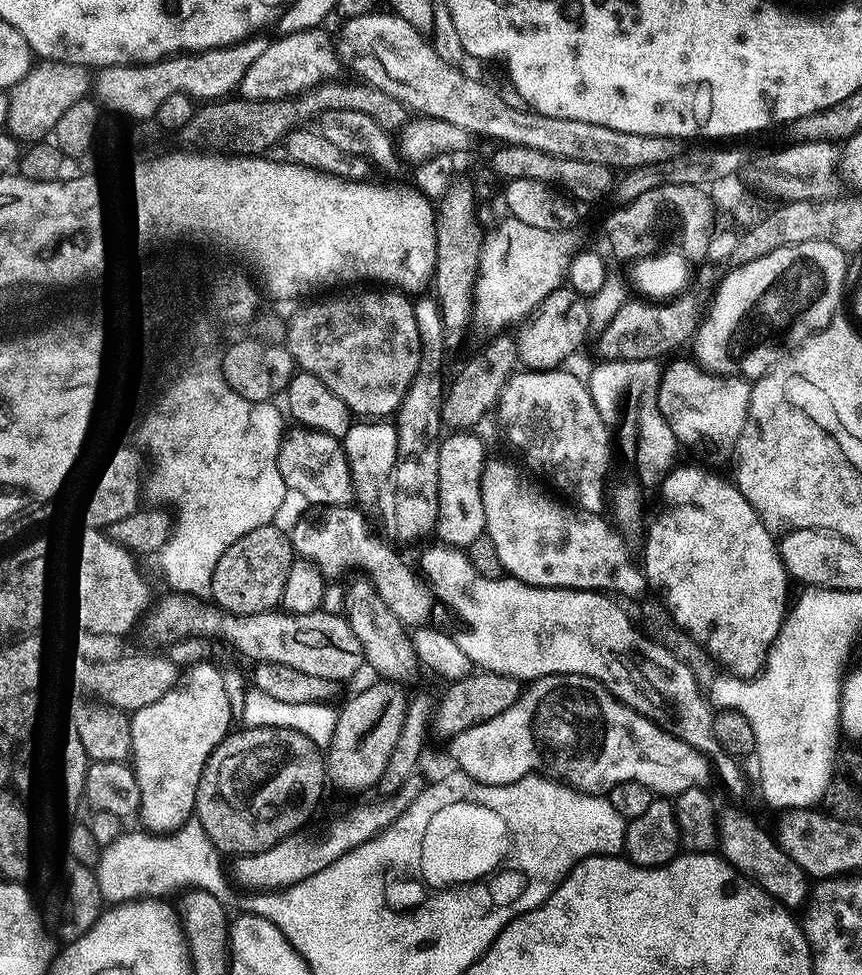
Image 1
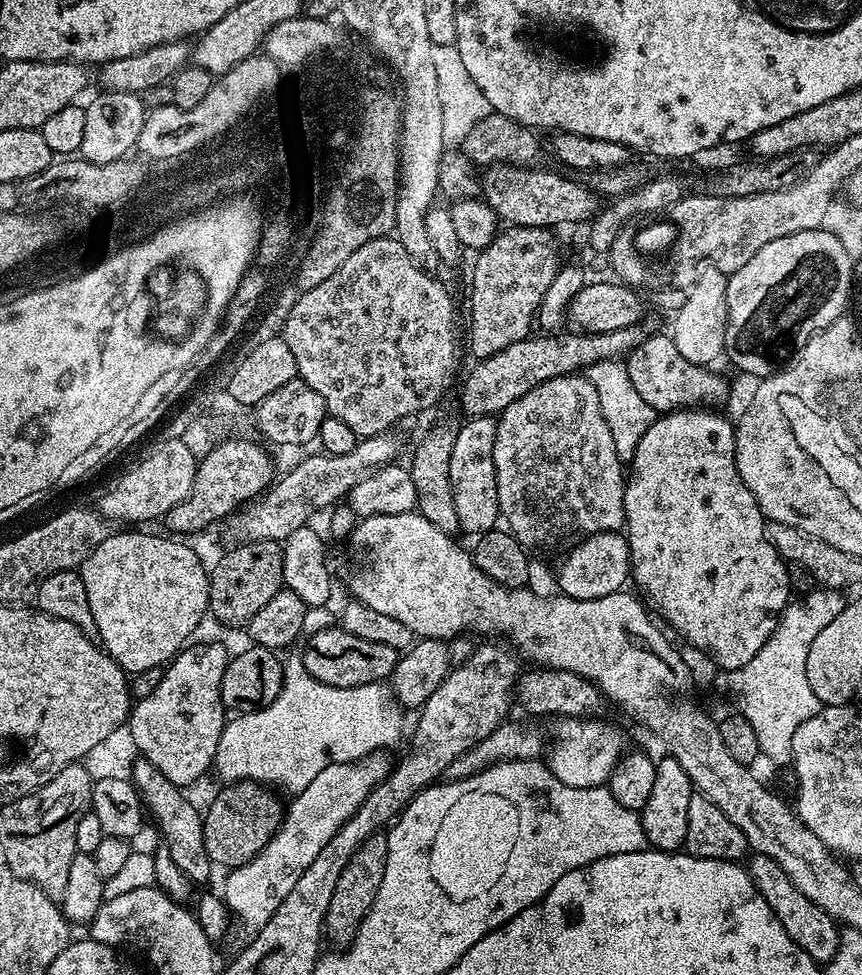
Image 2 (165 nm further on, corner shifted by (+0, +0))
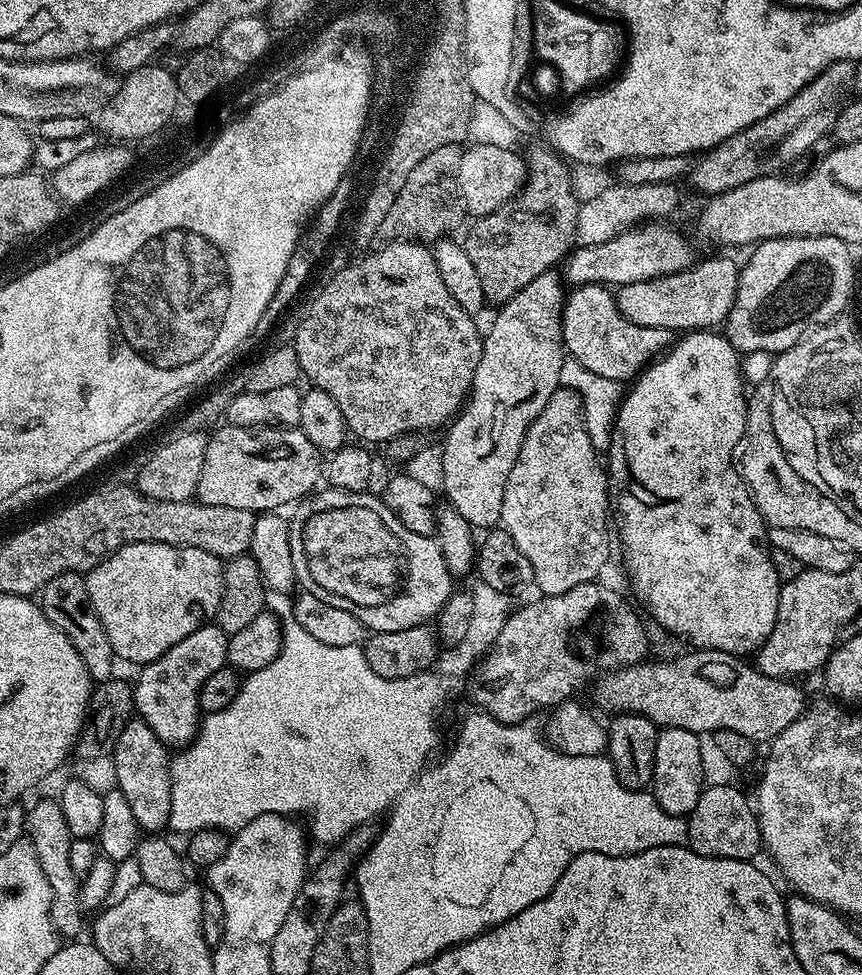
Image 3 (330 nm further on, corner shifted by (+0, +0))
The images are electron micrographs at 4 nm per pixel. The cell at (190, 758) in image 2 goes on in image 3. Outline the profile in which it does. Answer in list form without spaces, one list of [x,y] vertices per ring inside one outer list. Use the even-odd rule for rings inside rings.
[[[205,622],[156,661],[150,661],[139,669],[140,677],[134,680],[132,690],[135,715],[144,720],[165,745],[187,746],[195,738],[202,719],[200,691],[210,674],[225,667],[228,637],[215,622]]]

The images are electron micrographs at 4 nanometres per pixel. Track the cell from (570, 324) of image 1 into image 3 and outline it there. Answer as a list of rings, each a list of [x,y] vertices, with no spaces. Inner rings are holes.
[[[712,256],[709,260],[693,263],[692,267],[684,268],[680,272],[674,274],[666,274],[665,276],[659,276],[658,278],[650,278],[646,282],[630,282],[629,284],[619,285],[615,289],[614,299],[618,310],[626,319],[634,326],[646,326],[647,328],[661,328],[662,330],[670,330],[674,334],[687,334],[697,330],[716,330],[721,327],[727,321],[730,310],[734,306],[734,298],[738,294],[738,278],[740,277],[740,268],[738,264],[735,264],[728,256]]]

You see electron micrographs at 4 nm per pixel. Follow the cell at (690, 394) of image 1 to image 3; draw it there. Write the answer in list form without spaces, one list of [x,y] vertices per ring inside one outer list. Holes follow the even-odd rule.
[[[582,284],[567,293],[560,319],[564,351],[586,370],[621,382],[631,382],[674,343],[674,333],[661,328],[634,326],[618,310],[611,287]]]

